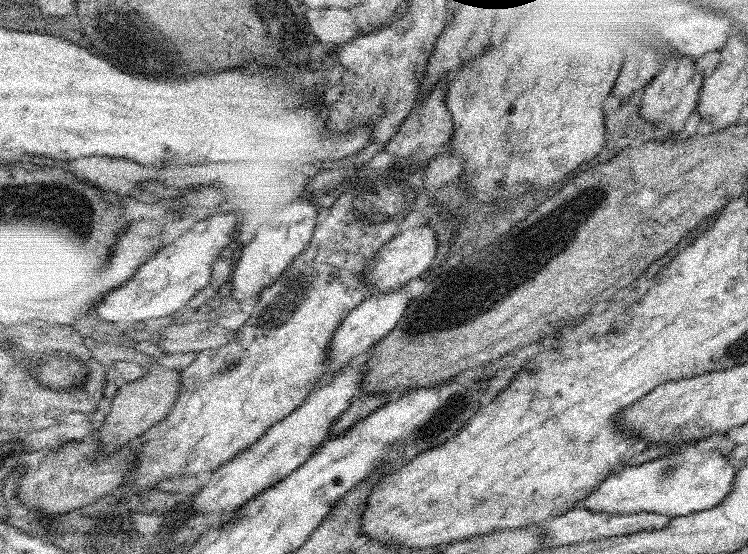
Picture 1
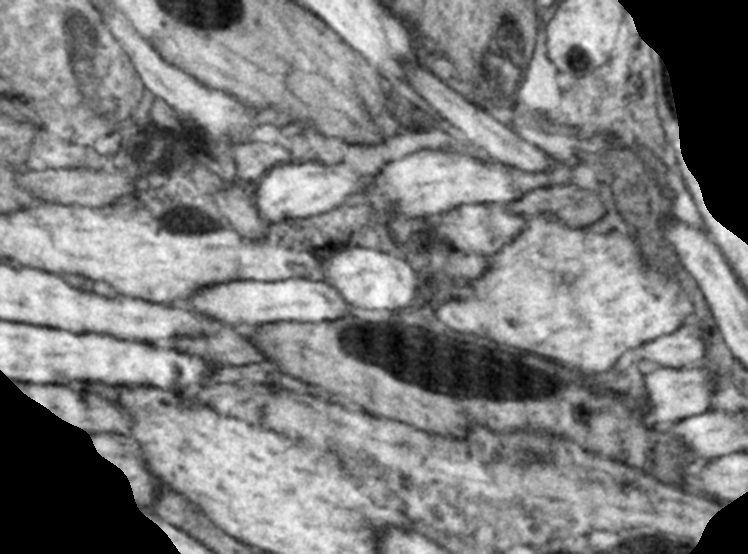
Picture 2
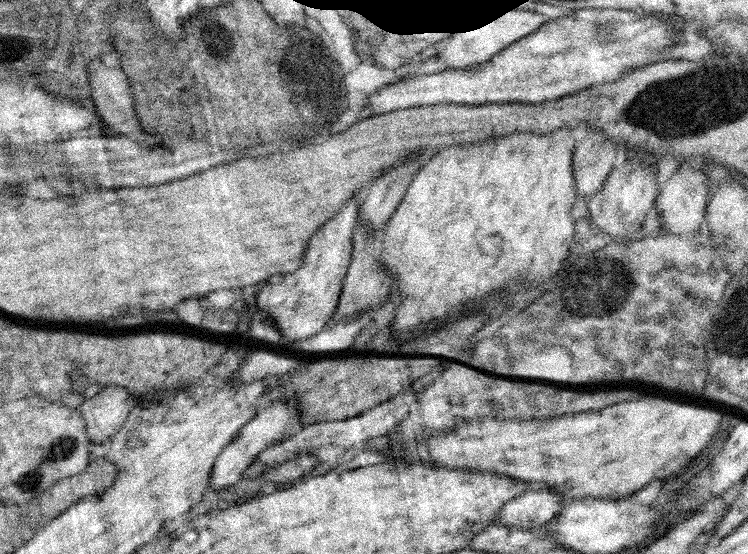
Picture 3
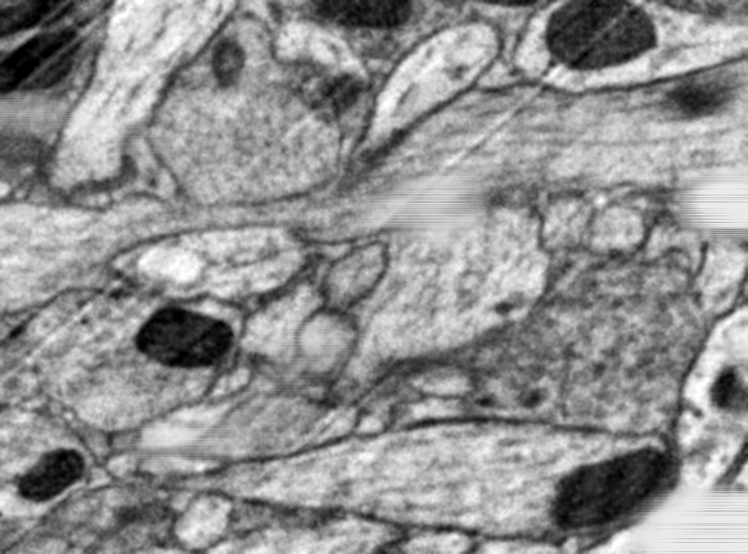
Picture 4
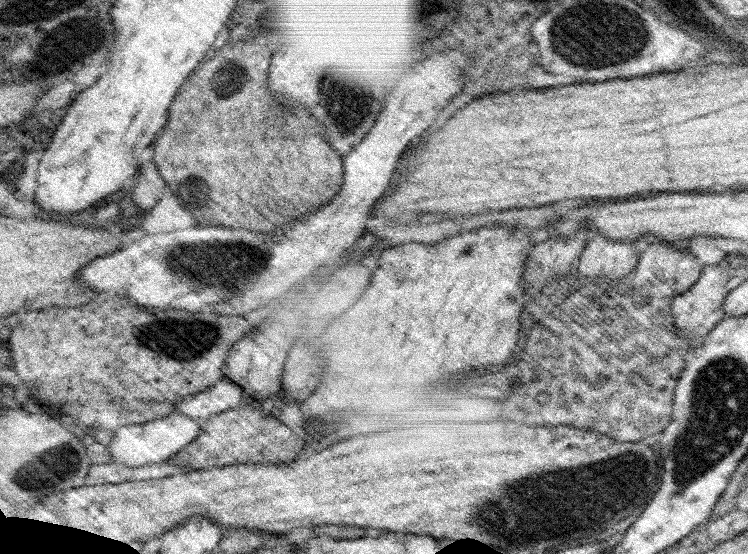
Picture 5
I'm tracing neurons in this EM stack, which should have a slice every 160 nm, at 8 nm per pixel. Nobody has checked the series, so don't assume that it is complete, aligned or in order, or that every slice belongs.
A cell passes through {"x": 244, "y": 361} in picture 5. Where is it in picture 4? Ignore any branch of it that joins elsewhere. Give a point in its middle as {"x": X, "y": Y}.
{"x": 273, "y": 333}

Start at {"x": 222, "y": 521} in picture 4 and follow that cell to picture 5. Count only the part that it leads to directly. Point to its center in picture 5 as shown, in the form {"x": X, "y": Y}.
{"x": 183, "y": 549}

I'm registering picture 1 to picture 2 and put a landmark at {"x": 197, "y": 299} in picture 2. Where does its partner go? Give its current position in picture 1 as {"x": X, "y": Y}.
{"x": 275, "y": 426}

